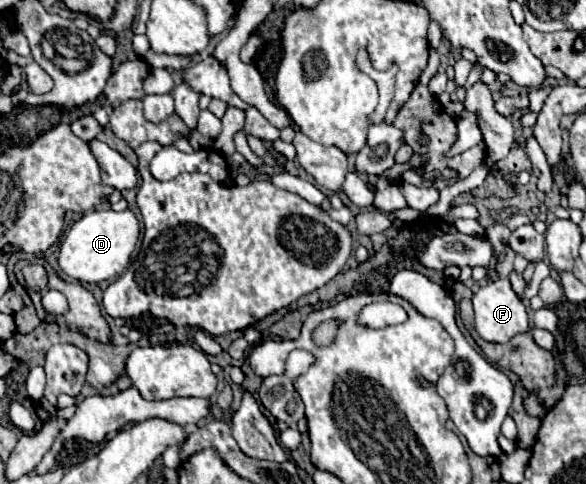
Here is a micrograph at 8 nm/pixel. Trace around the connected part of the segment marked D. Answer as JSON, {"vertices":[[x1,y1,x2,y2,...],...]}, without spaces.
{"vertices":[[131,209,89,211,67,231,59,249,59,265,69,277,81,283,99,283,119,277,130,265,131,253,139,241,139,235,140,223]]}

